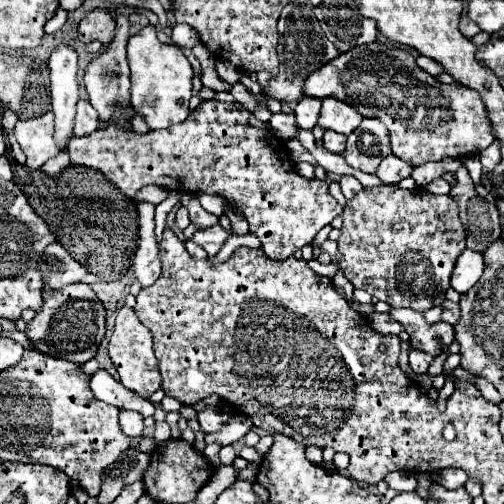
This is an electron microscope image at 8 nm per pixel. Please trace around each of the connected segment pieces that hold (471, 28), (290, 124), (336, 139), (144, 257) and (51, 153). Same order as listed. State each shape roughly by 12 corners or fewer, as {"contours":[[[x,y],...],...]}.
{"contours":[[[461,15],[459,29],[465,37],[477,35],[481,29],[467,17]],[[275,113],[269,123],[281,139],[295,137],[295,117]],[[325,131],[323,147],[333,153],[345,149],[347,137]],[[136,202],[139,247],[133,271],[143,287],[161,277],[155,207]],[[51,113],[19,121],[15,137],[27,165],[59,153]]]}

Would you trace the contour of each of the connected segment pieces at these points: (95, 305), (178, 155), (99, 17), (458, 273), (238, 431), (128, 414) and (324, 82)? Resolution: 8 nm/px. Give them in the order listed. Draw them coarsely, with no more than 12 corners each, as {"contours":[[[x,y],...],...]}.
{"contours":[[[87,283],[45,291],[25,335],[81,365],[105,337],[105,307]],[[235,103],[145,135],[101,125],[71,165],[131,199],[223,197],[271,261],[343,211]],[[103,9],[87,13],[79,23],[79,41],[113,39],[115,19]],[[465,249],[451,287],[467,293],[483,275],[483,257]],[[241,412],[223,431],[205,433],[205,443],[231,445],[253,427]],[[121,411],[123,433],[139,437],[145,419],[137,411]],[[391,43],[355,47],[311,73],[385,123],[417,165],[495,141],[477,91],[445,85]]]}

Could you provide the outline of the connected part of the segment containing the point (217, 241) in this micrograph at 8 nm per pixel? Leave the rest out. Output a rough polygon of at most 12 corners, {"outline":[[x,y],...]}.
{"outline":[[219,225],[197,229],[191,237],[209,255],[215,255],[231,229]]}

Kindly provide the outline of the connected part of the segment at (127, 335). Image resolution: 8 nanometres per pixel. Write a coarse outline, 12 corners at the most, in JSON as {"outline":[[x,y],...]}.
{"outline":[[123,305],[109,339],[121,383],[149,399],[161,387],[151,331]]}

